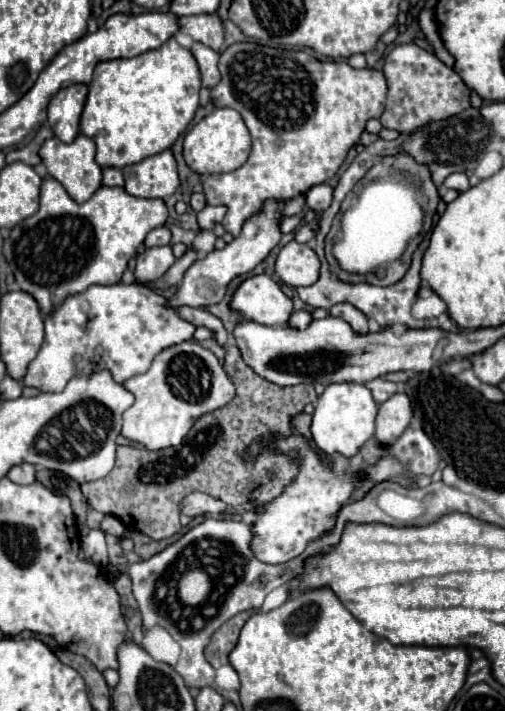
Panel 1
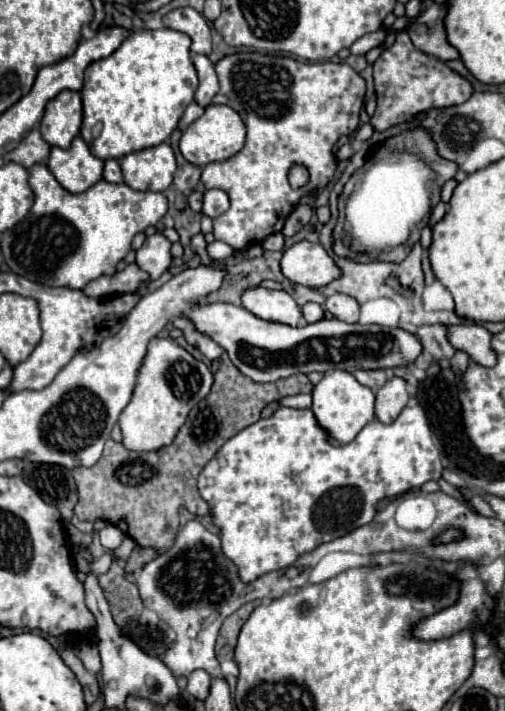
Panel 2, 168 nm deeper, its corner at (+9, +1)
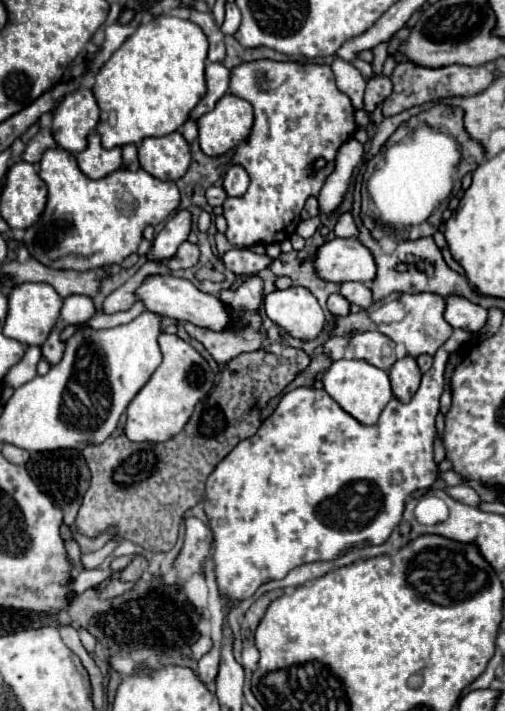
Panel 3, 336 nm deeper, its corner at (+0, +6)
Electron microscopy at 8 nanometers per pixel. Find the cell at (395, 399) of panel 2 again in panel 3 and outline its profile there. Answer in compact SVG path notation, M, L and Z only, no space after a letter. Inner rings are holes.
M405 356L405 358L399 358L393 368L391 368L391 386L393 386L393 394L407 402L419 388L419 382L421 382L421 370L417 366L417 360L413 356Z

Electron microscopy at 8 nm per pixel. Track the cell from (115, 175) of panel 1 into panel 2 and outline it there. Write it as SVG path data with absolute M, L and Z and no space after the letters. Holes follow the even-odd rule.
M116 159L104 161L104 181L122 183L122 171L120 171L120 163Z

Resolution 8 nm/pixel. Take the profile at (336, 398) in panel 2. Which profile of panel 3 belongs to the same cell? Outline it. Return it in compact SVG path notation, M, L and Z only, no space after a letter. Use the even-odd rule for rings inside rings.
M335 360L331 368L323 374L323 388L345 412L349 412L361 424L375 424L385 404L393 398L389 374L363 360Z

